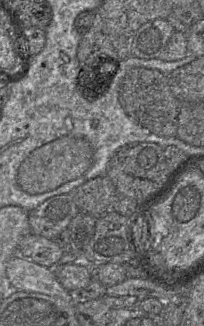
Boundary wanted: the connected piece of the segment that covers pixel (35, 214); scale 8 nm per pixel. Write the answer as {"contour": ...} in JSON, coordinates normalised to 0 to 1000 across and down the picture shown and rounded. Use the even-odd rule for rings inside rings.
{"contour":[[[304,595],[225,613],[137,653],[152,715],[270,733],[333,699],[387,641],[343,595]]]}

